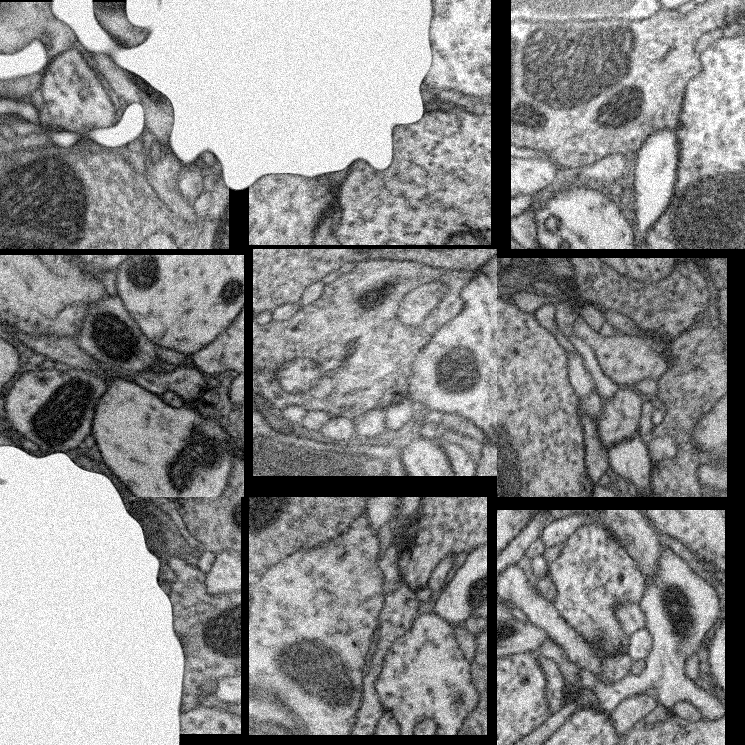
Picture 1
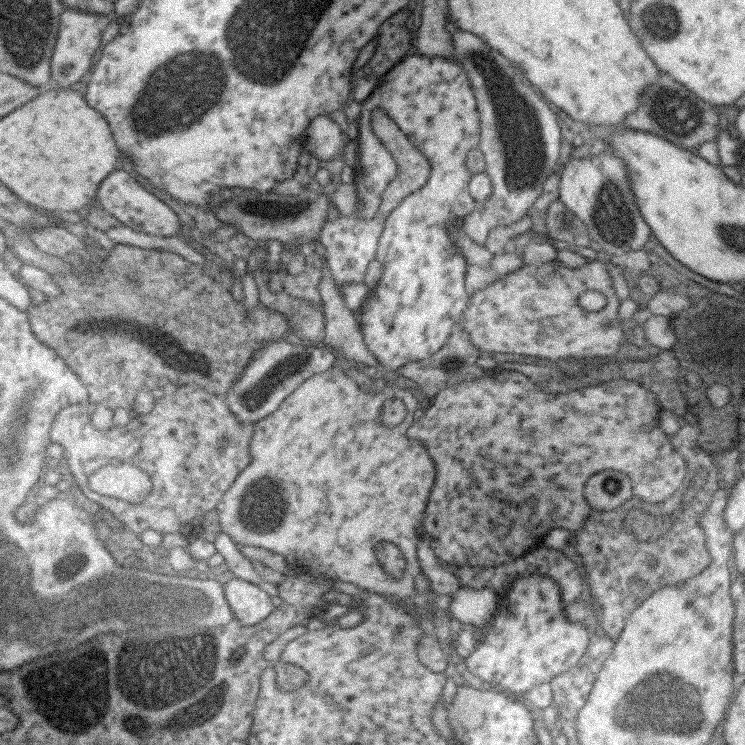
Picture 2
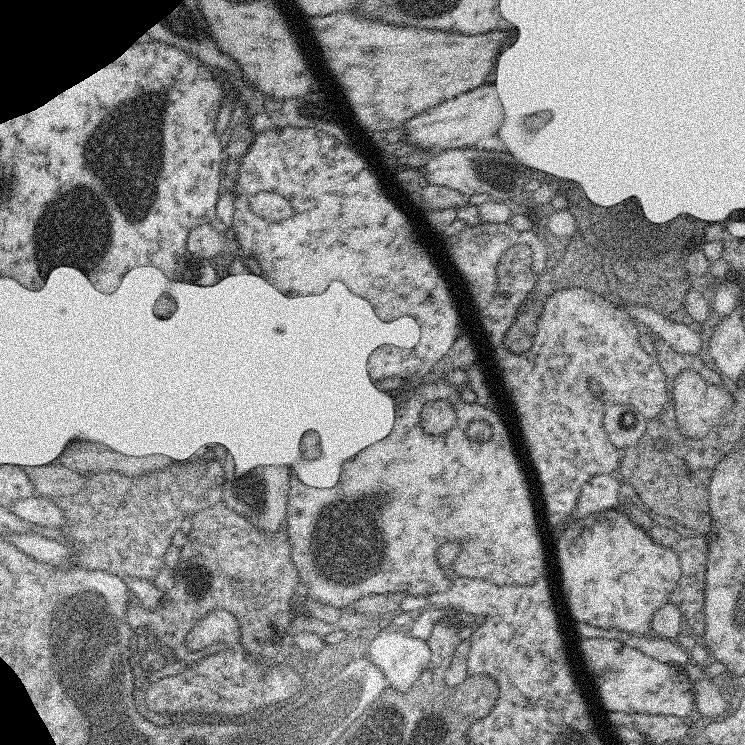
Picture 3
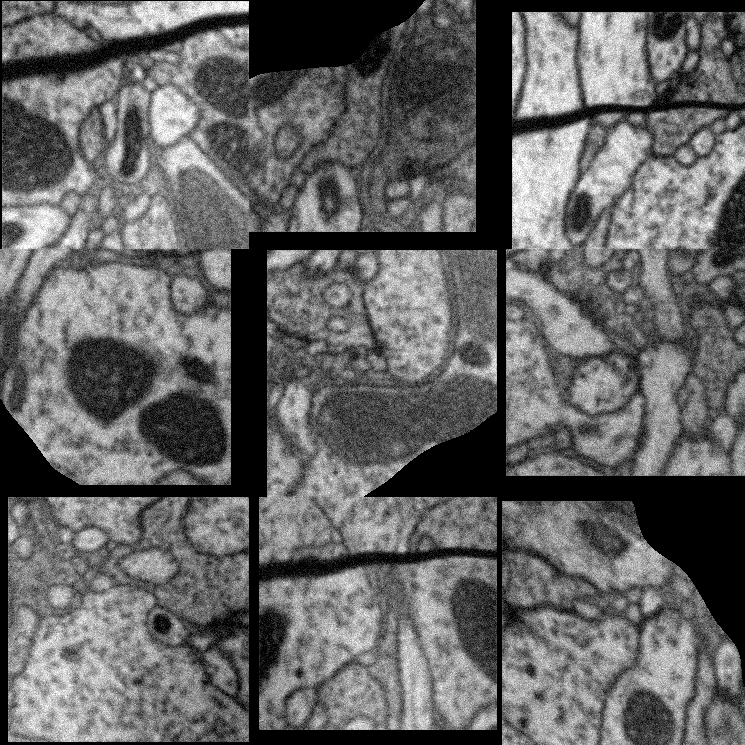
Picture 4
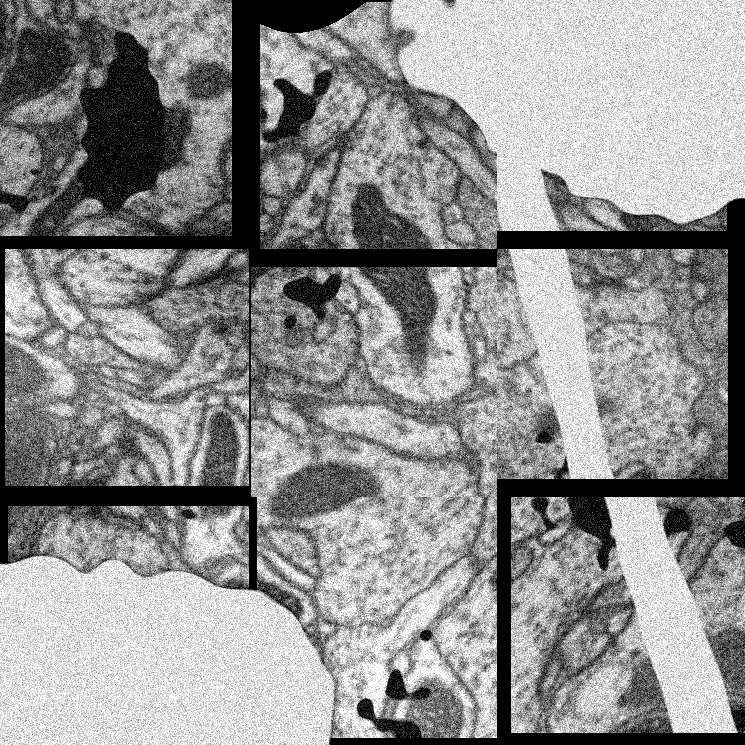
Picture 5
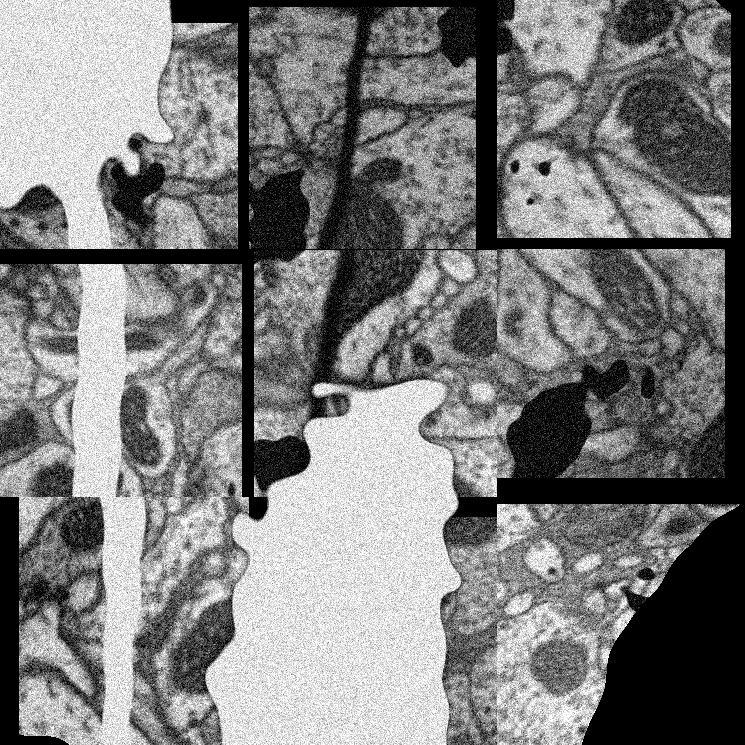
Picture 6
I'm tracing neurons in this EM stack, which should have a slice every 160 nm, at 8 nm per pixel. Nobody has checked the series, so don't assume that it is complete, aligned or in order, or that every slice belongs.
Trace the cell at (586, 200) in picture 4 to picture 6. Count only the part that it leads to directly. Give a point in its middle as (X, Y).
(555, 98)

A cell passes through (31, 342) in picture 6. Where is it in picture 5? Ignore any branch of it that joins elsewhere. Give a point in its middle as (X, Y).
(217, 474)

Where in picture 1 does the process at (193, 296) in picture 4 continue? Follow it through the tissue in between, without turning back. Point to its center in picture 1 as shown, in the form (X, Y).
(512, 585)

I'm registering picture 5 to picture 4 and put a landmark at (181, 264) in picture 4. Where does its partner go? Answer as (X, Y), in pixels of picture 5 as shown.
(317, 184)

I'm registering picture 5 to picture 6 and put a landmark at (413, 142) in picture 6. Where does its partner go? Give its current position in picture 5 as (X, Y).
(364, 160)

